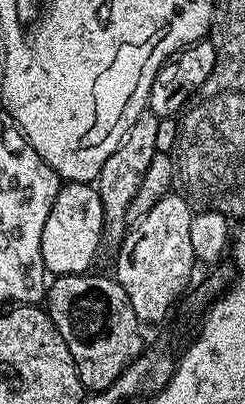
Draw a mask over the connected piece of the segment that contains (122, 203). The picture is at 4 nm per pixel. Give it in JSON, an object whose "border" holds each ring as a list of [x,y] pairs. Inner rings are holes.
{"border":[[[144,110],[137,118],[137,122],[133,122],[133,126],[129,126],[129,130],[117,146],[117,150],[113,150],[113,154],[109,154],[109,158],[105,158],[105,166],[101,166],[97,187],[103,203],[103,219],[105,221],[103,239],[108,245],[110,243],[112,246],[118,245],[125,235],[123,224],[125,225],[127,220],[127,207],[133,202],[133,194],[137,194],[137,188],[141,186],[141,180],[145,178],[145,174],[157,154],[155,147],[157,146],[159,121],[158,115]]]}

